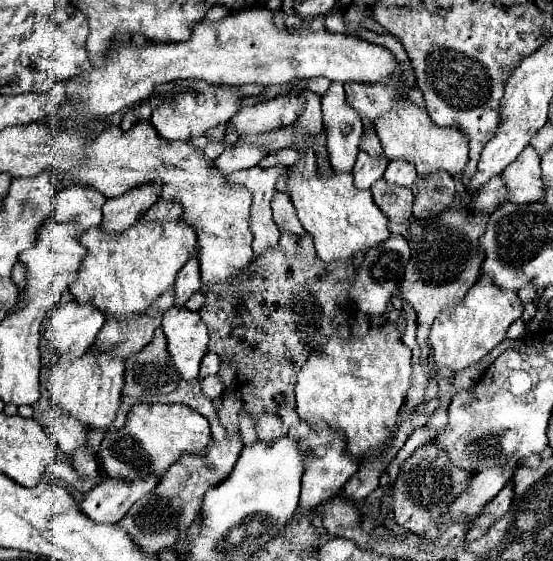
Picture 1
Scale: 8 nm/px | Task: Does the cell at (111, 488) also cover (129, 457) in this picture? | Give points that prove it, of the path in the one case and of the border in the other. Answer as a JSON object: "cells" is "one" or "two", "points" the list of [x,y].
{"cells":"two","points":[[104,477],[122,479],[125,481],[134,481],[138,478],[150,478],[152,474],[156,474],[156,476],[160,478]]}

